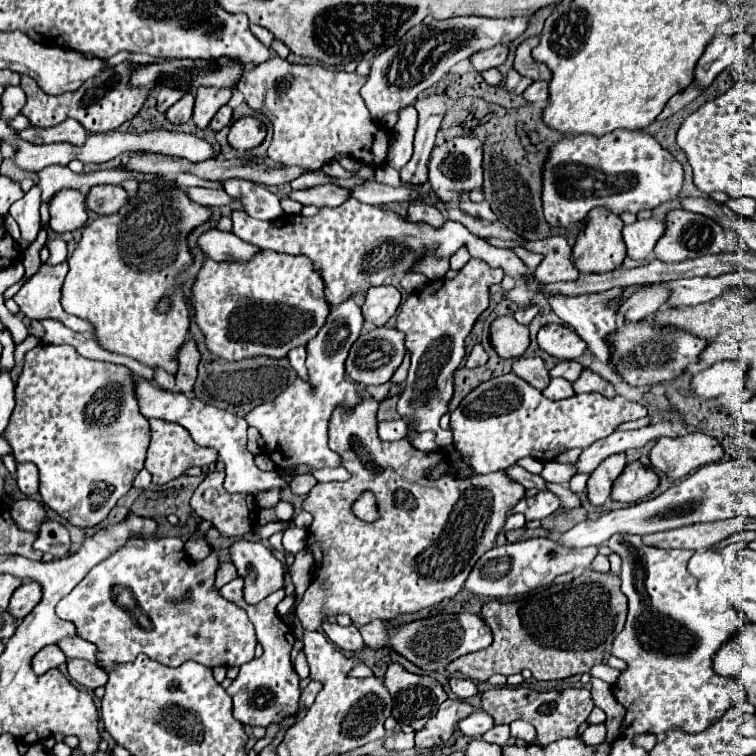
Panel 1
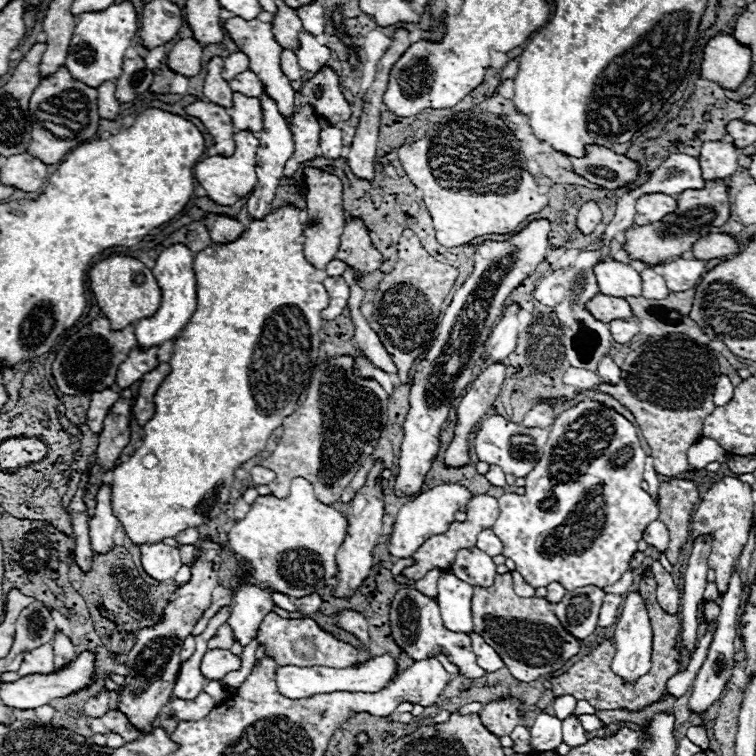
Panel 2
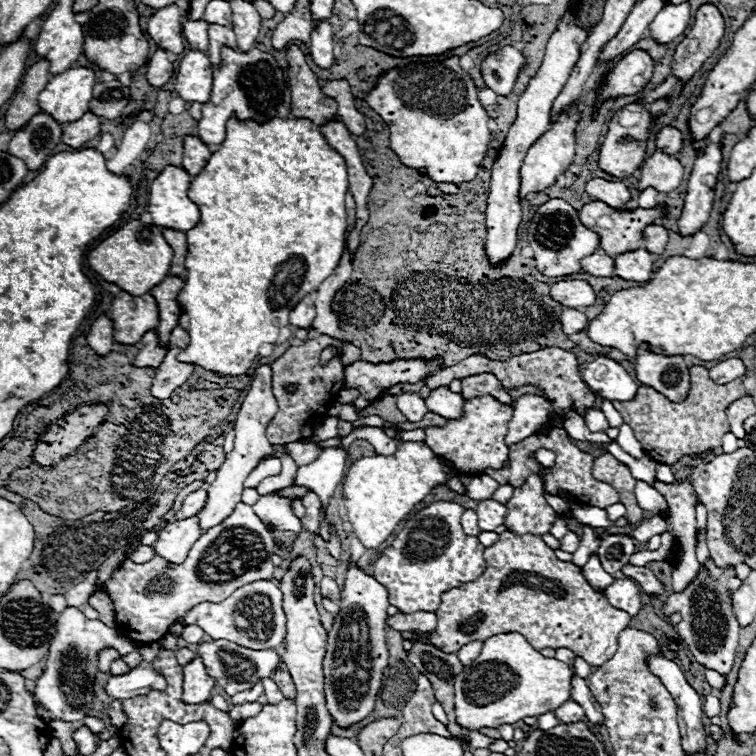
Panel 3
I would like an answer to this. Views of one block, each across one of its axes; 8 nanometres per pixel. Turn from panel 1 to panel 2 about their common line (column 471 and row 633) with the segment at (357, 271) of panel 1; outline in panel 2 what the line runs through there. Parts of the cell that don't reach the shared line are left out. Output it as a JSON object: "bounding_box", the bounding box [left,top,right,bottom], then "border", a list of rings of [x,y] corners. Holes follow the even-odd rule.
{"bounding_box":[226,586,274,646],"border":[[[244,586],[234,596],[230,618],[226,620],[226,624],[232,628],[234,640],[246,646],[254,638],[264,616],[272,612],[272,606],[274,606],[274,600],[266,590],[258,586]]]}

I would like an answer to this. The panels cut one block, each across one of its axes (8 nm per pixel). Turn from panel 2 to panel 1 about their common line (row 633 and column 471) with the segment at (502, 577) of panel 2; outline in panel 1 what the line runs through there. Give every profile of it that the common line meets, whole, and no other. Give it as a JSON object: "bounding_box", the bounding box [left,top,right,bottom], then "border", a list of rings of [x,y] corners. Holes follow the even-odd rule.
{"bounding_box":[296,400,524,631],"border":[[[374,400],[358,404],[352,414],[342,412],[344,410],[338,408],[332,414],[328,430],[330,448],[342,456],[342,462],[346,464],[346,470],[352,474],[352,478],[346,482],[316,484],[302,502],[302,508],[314,518],[308,528],[306,544],[314,556],[314,578],[302,594],[300,604],[296,606],[296,616],[302,628],[308,631],[319,630],[324,620],[338,614],[348,614],[356,626],[366,626],[374,620],[394,620],[400,614],[412,614],[442,600],[454,598],[476,560],[494,546],[496,536],[504,528],[512,506],[524,496],[522,486],[506,478],[506,470],[472,474],[468,478],[458,478],[456,474],[446,472],[448,476],[436,480],[428,478],[428,474],[444,460],[444,452],[416,450],[410,442],[414,434],[418,434],[412,424],[408,424],[410,434],[406,438],[396,442],[380,440],[376,434]],[[366,490],[370,490],[378,502],[378,520],[374,522],[362,522],[350,510],[350,506]]]}

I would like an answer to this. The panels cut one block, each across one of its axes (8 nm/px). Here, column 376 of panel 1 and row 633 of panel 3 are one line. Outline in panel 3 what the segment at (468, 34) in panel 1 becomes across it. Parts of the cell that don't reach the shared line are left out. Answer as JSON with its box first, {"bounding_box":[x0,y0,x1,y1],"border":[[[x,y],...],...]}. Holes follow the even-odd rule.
{"bounding_box":[34,608,138,722],"border":[[[64,608],[58,616],[56,634],[50,644],[50,652],[44,662],[44,672],[36,682],[34,696],[52,714],[54,720],[76,722],[82,720],[94,702],[94,678],[98,674],[98,652],[104,648],[114,648],[118,654],[134,652],[138,646],[122,636],[116,628],[108,628],[100,620],[88,620],[78,608]]]}

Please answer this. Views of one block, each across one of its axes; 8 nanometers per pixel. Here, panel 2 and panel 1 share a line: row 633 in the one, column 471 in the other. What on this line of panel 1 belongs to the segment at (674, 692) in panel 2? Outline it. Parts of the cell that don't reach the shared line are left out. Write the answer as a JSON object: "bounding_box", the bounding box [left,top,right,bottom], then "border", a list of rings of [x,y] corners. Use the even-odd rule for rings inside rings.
{"bounding_box":[416,700,472,748],"border":[[[446,700],[438,712],[416,732],[416,748],[434,748],[448,742],[460,720],[472,714],[472,706],[464,700]]]}

